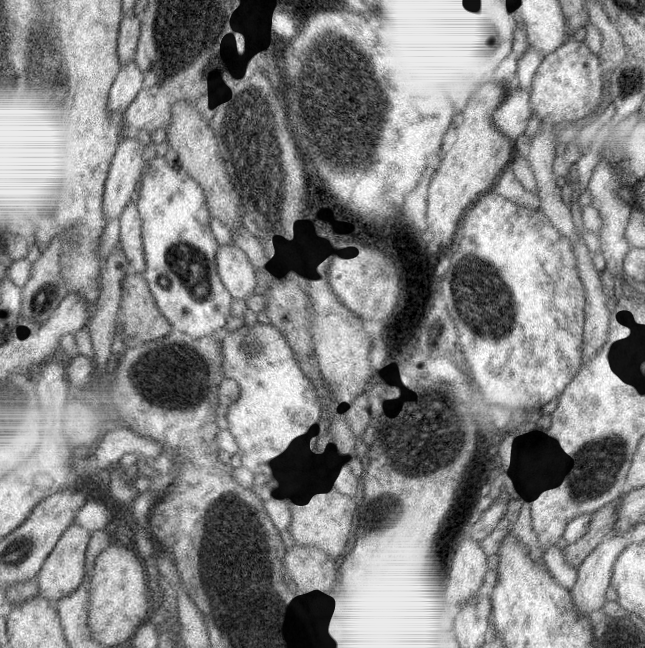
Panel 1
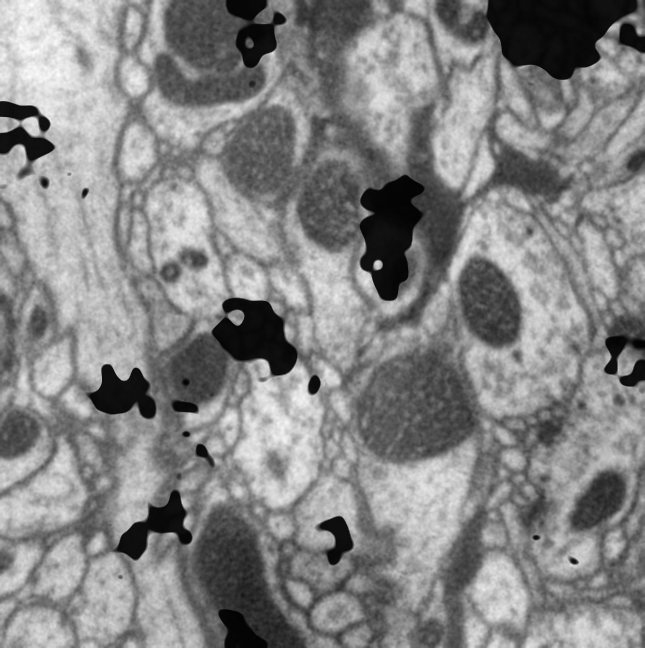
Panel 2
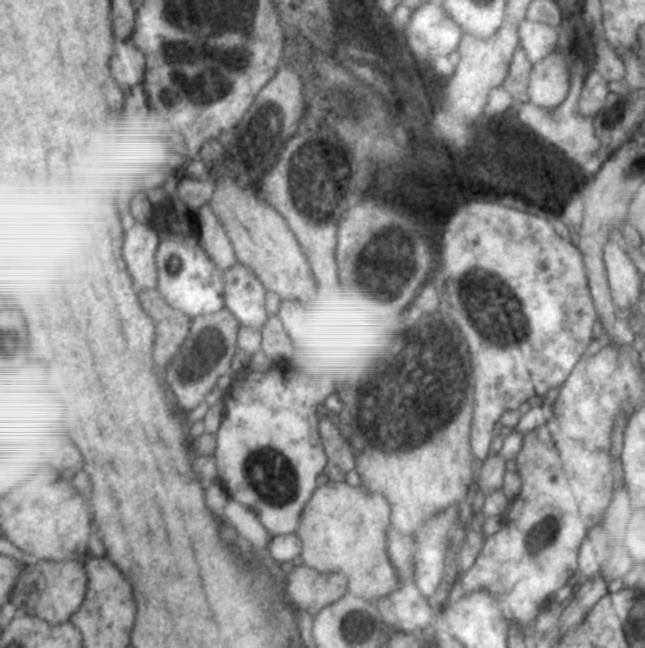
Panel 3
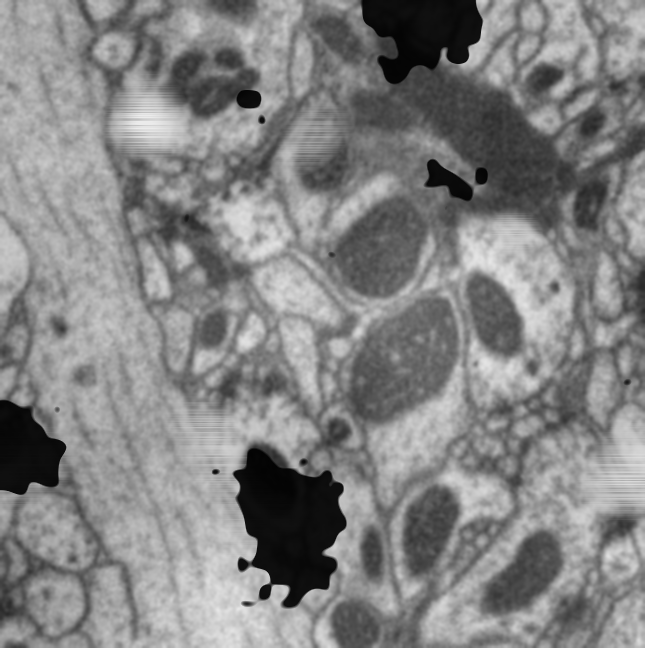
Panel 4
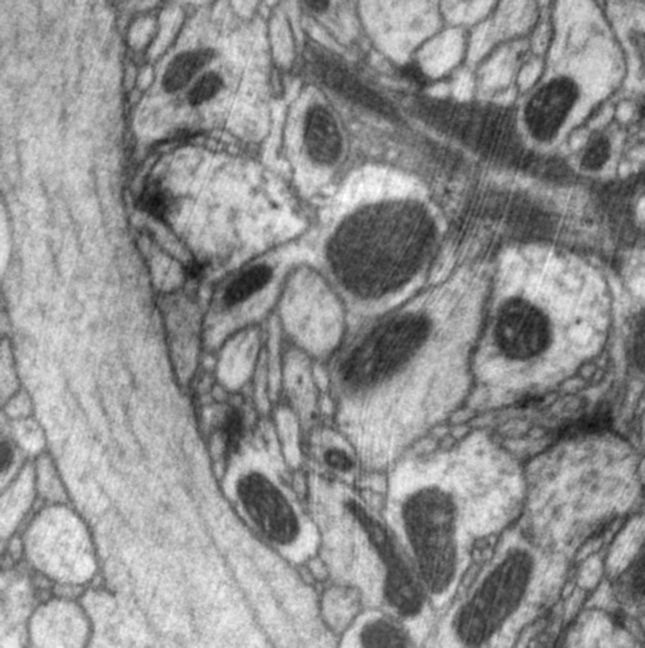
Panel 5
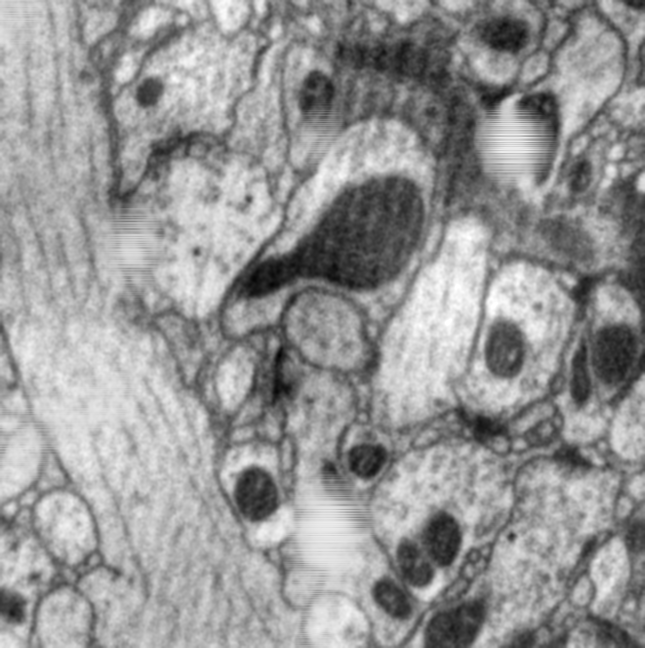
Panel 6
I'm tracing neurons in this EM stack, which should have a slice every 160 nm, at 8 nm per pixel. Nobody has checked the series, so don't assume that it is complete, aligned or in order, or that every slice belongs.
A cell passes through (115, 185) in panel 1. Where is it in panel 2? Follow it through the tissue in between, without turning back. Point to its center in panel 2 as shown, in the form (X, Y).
(138, 152)

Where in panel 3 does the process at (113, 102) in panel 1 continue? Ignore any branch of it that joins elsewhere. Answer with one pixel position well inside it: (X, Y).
(128, 65)

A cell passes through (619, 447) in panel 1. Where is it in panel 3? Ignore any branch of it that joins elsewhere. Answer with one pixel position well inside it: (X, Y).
(566, 469)

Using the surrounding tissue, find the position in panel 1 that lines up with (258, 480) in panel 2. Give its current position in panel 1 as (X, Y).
(259, 485)

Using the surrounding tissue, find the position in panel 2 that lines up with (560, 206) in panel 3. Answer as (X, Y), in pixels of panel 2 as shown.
(542, 206)

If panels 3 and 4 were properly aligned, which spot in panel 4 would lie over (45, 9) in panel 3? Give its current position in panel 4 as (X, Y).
(23, 10)

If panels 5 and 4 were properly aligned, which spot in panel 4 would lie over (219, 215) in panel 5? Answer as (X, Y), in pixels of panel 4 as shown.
(208, 243)

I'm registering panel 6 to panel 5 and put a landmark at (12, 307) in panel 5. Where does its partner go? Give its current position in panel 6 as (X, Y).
(20, 317)

